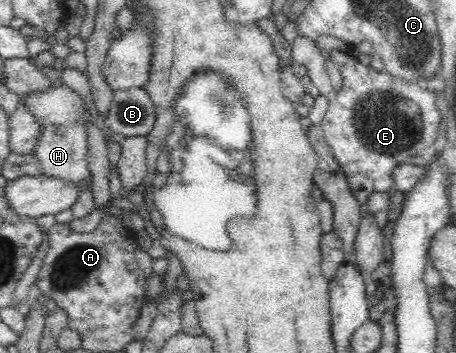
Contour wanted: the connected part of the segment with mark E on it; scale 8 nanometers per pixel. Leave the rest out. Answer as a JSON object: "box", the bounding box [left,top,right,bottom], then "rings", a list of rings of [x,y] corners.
{"box":[320,50,440,204],"rings":[[[332,50],[328,56],[340,70],[343,87],[338,93],[327,96],[329,107],[320,124],[325,141],[346,174],[350,191],[362,204],[374,191],[393,191],[392,169],[398,163],[409,161],[412,155],[430,159],[435,152],[434,139],[438,135],[440,113],[436,108],[435,95],[424,85],[401,79],[386,71],[377,72],[370,65],[363,65],[352,53]]]}

